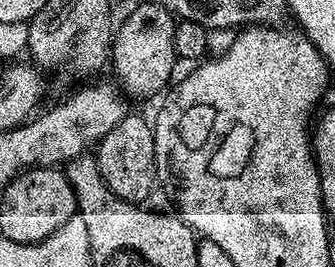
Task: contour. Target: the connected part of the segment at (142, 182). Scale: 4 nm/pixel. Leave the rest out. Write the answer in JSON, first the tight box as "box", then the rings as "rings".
{"box":[95,115,158,203],"rings":[[[126,115],[107,135],[103,135],[95,146],[97,166],[103,183],[119,199],[134,203],[145,203],[153,184],[158,184],[157,160],[155,159],[155,139],[152,124],[141,117]]]}

